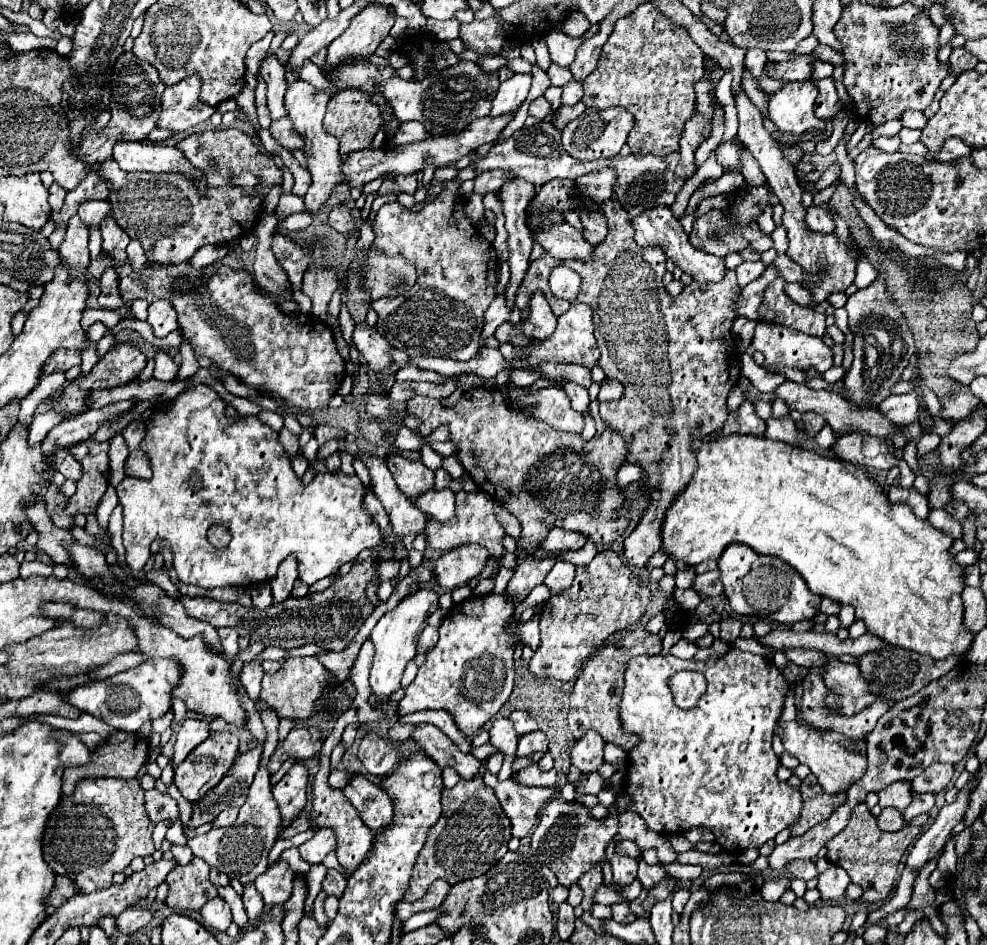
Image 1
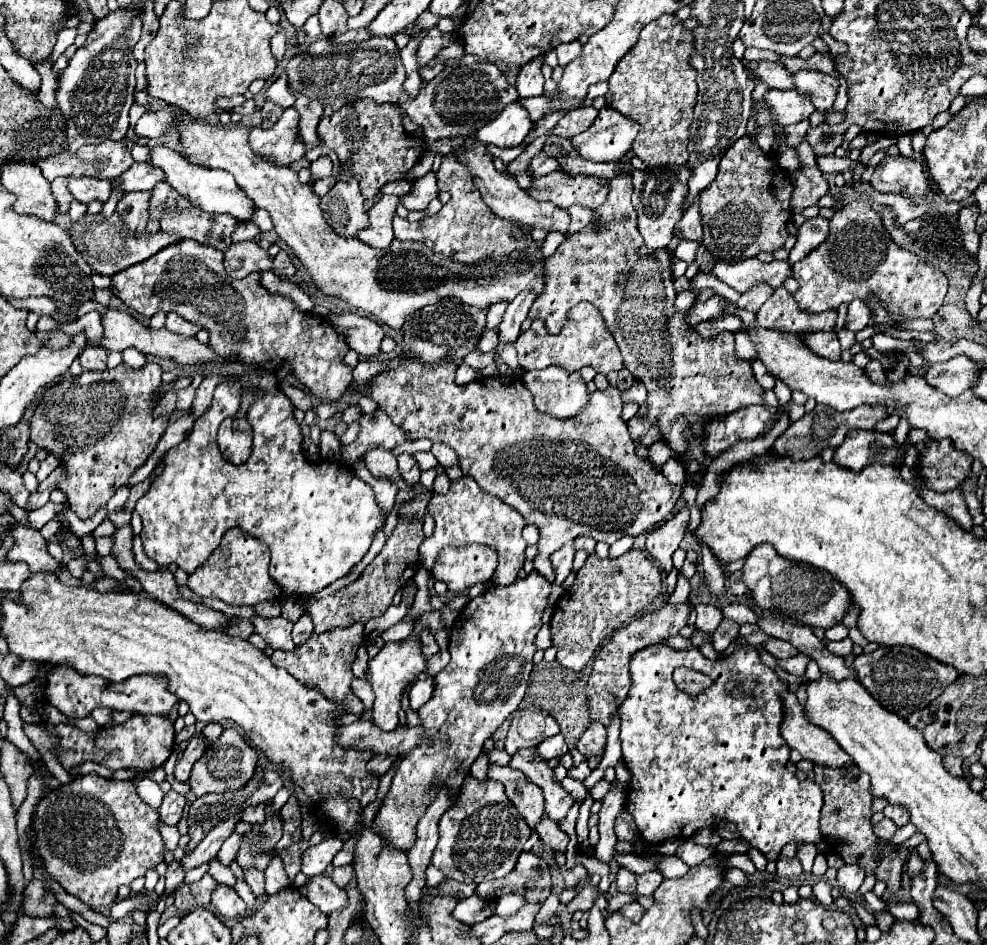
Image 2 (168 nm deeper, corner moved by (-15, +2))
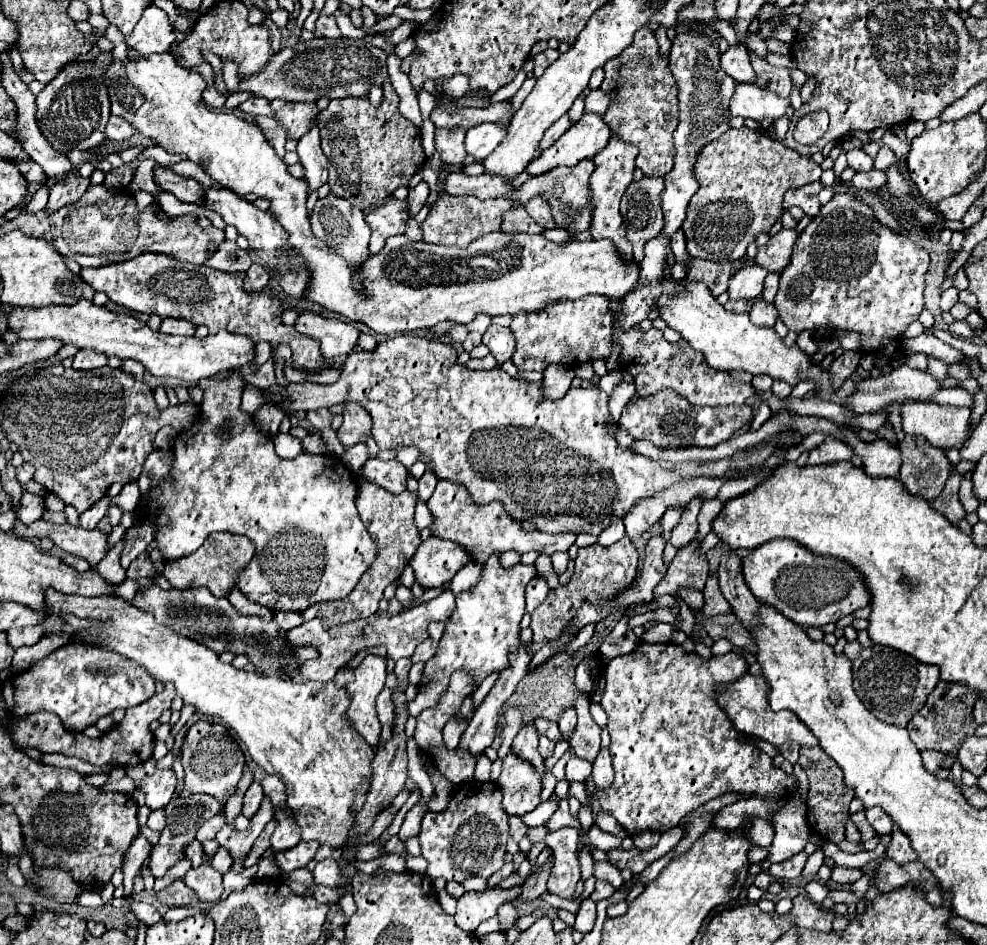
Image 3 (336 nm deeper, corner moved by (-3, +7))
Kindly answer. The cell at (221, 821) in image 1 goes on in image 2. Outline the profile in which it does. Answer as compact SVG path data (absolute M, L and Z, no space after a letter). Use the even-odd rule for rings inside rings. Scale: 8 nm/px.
M266 803L256 805L256 807L248 807L244 811L244 821L248 823L262 823L266 819Z

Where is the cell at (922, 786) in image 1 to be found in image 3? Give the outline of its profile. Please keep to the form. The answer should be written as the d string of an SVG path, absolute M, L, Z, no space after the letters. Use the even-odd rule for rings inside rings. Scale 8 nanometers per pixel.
M924 750L922 752L922 758L924 758L924 768L930 770L930 772L938 772L946 760L946 754L944 752L938 752L938 750Z

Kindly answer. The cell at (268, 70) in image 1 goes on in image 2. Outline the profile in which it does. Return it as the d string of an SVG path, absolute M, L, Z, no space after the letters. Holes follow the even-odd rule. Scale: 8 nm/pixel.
M296 95L296 105L294 107L300 113L300 137L302 137L304 145L308 149L318 147L320 145L320 139L318 139L316 127L318 127L320 119L322 119L324 107L318 101L306 99L304 95Z

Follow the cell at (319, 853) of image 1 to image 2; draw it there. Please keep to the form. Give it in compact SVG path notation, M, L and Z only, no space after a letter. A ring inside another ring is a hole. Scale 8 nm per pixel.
M330 837L318 845L308 847L308 851L304 851L304 859L302 859L302 873L306 877L324 873L328 863L332 863L334 855L340 849L342 849L342 839L338 839L338 837Z

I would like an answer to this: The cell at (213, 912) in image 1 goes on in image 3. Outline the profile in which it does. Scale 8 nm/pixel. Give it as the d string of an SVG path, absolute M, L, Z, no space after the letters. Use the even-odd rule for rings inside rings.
M202 864L184 876L184 882L198 894L202 902L220 902L222 896L222 874L210 864Z

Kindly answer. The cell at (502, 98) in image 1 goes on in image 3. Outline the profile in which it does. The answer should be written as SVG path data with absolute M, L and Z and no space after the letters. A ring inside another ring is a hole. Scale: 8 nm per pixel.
M484 122L470 130L466 130L466 152L472 154L478 162L484 160L492 150L506 138L508 126L500 126L496 122Z

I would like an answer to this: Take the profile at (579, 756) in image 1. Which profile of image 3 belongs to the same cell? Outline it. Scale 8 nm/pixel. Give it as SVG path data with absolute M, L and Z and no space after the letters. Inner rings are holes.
M572 708L572 710L566 710L566 712L562 714L558 726L560 726L562 736L564 736L566 740L570 740L572 734L574 734L574 730L576 730L576 710L574 710L574 708Z

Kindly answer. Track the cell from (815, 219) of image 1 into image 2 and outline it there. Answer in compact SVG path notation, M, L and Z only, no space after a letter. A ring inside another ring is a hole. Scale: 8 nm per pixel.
M814 217L802 223L802 227L798 229L798 237L796 237L796 245L792 247L790 255L788 255L788 263L796 263L800 259L804 259L804 255L808 255L816 245L820 245L826 235L828 235L828 223L822 217Z

